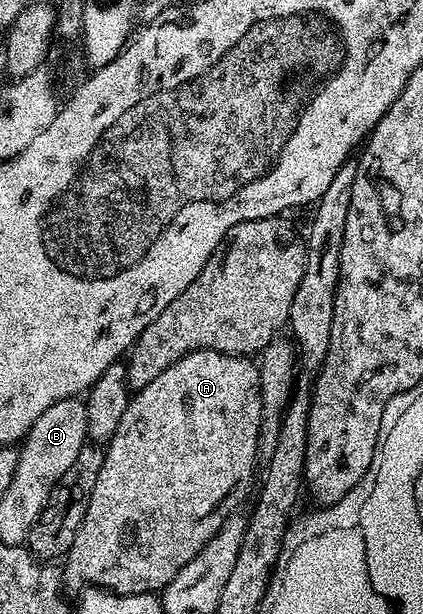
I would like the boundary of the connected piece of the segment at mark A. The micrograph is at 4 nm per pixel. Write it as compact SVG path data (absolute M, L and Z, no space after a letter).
M198 348L182 356L169 370L157 374L149 386L140 392L134 393L125 406L125 414L121 422L117 422L117 430L113 438L106 445L103 453L103 465L97 474L97 486L93 486L93 494L89 498L89 510L85 510L85 518L81 522L81 530L77 530L77 538L73 538L73 546L67 551L65 563L62 565L63 582L68 589L86 589L88 586L103 588L106 592L116 592L122 596L149 592L158 593L166 584L185 566L185 562L197 555L221 530L227 517L236 511L239 500L247 496L247 491L252 491L253 481L256 479L255 464L259 460L259 431L263 421L263 403L261 402L261 386L259 385L259 370L254 359L246 356L234 356L208 348Z

